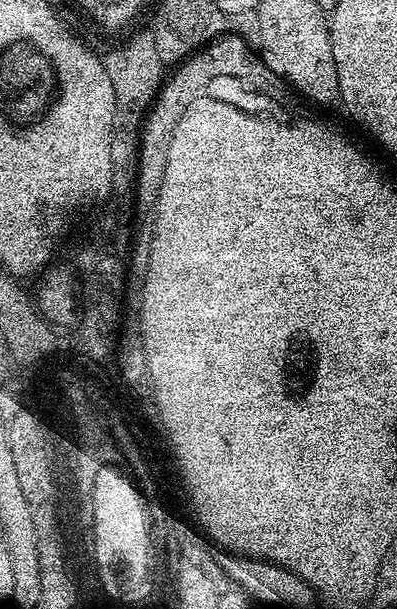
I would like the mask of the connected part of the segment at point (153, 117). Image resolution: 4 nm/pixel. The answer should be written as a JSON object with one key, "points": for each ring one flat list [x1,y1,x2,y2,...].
{"points":[[234,33,224,34,184,59,170,72,169,78,159,88,159,94,142,121,138,138,137,170,137,200,142,204,151,204,151,200,159,200,158,190,161,186,161,177,164,176,163,159,167,159,167,139,173,138,173,129,177,129,177,121,181,121,185,109,189,109,192,101,204,94,209,81,218,76,237,77,248,87,271,97,276,105,282,105,290,95,293,95,287,80,282,79,278,71,268,66,260,58,259,52,255,51,242,36]]}

